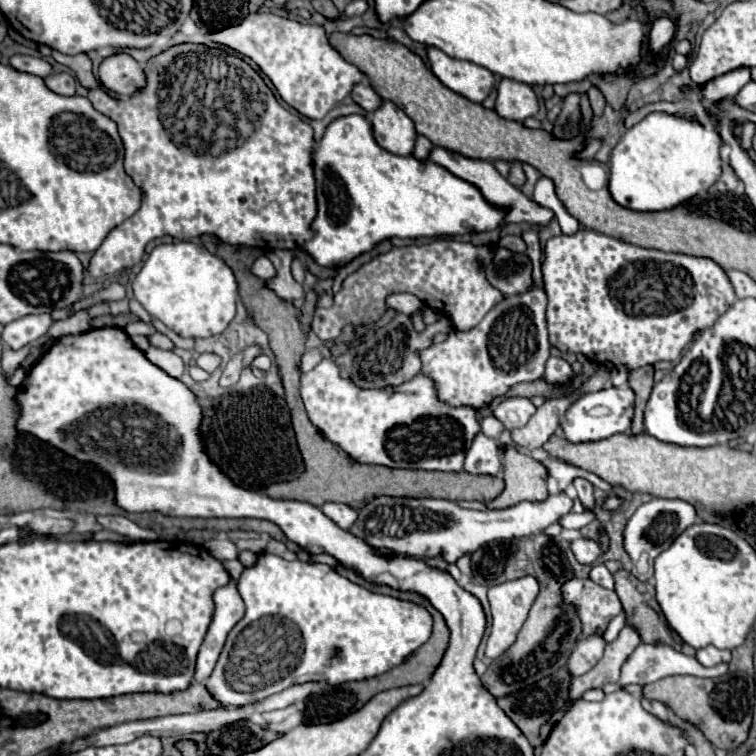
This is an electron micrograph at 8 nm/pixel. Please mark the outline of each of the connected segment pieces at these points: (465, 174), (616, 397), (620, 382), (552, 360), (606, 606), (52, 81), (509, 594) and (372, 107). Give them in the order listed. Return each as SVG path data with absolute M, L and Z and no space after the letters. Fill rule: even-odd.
M433 148L429 160L433 160L435 164L447 168L451 174L455 174L457 178L473 184L475 188L479 188L479 192L483 194L483 198L493 206L505 212L505 222L529 222L533 226L545 226L549 224L549 220L553 218L553 212L549 208L539 206L537 202L533 202L531 198L527 198L519 188L515 188L513 184L509 184L491 162L487 160L465 160L465 156L457 156L455 152L449 152L445 148Z
M609 386L599 392L583 394L565 412L565 420L561 424L563 436L569 442L593 442L599 438L609 438L613 434L625 434L631 430L633 404L635 404L635 394L629 386L625 386L625 388Z
M615 366L611 372L611 382L617 386L625 386L629 380L629 368L627 366Z
M549 356L547 368L545 368L545 380L549 380L551 384L563 384L571 378L573 378L573 370L569 362L559 356Z
M571 578L565 582L563 596L567 604L575 604L583 622L583 636L597 630L605 630L609 620L615 618L623 608L615 590L601 588L591 580Z
M61 72L61 74L51 74L45 78L45 86L57 94L63 96L73 96L75 94L75 80L73 76Z
M523 576L517 580L509 580L503 584L497 584L493 588L489 588L489 602L491 602L491 614L493 614L493 626L491 626L491 634L487 640L487 648L485 648L485 656L487 658L499 658L503 656L515 642L523 622L527 620L529 608L535 602L539 592L539 584L535 580L535 576Z
M357 84L357 88L353 88L353 92L351 92L351 96L353 96L353 100L367 112L367 114L373 114L375 110L379 110L381 108L381 104L383 104L383 98L373 90L373 86L371 84Z

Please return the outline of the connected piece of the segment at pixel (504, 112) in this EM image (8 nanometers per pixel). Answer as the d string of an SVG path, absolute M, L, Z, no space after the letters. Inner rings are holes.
M503 78L497 88L497 104L495 112L501 118L523 122L529 116L539 112L539 102L531 86Z

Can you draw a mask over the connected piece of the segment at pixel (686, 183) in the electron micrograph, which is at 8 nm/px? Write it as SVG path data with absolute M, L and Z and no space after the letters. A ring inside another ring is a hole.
M665 112L649 114L637 126L629 128L611 154L609 192L617 204L639 210L657 212L685 204L721 176L719 160L721 138L715 130L705 130L699 122L677 118Z

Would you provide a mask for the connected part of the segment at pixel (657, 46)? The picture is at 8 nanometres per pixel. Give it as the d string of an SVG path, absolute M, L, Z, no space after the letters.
M657 18L651 24L651 32L649 32L649 44L653 54L659 54L673 38L675 34L675 24L669 18Z

